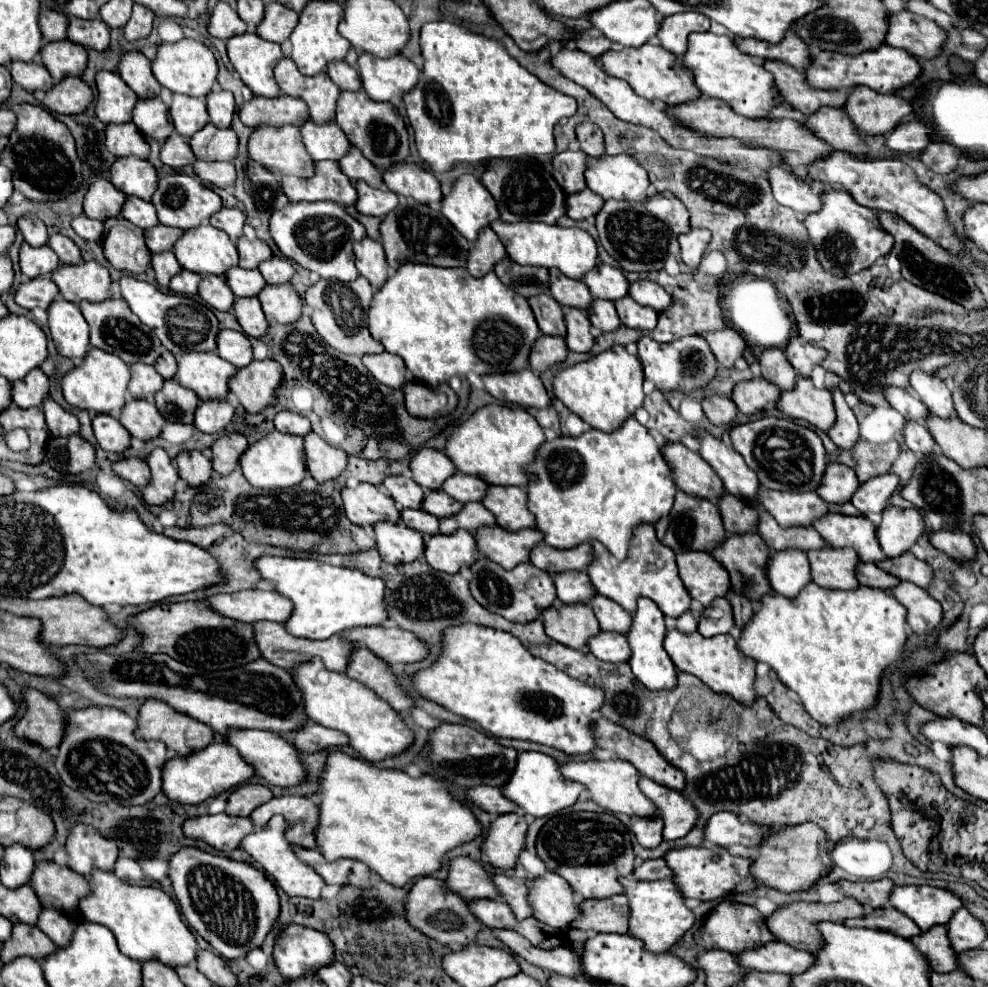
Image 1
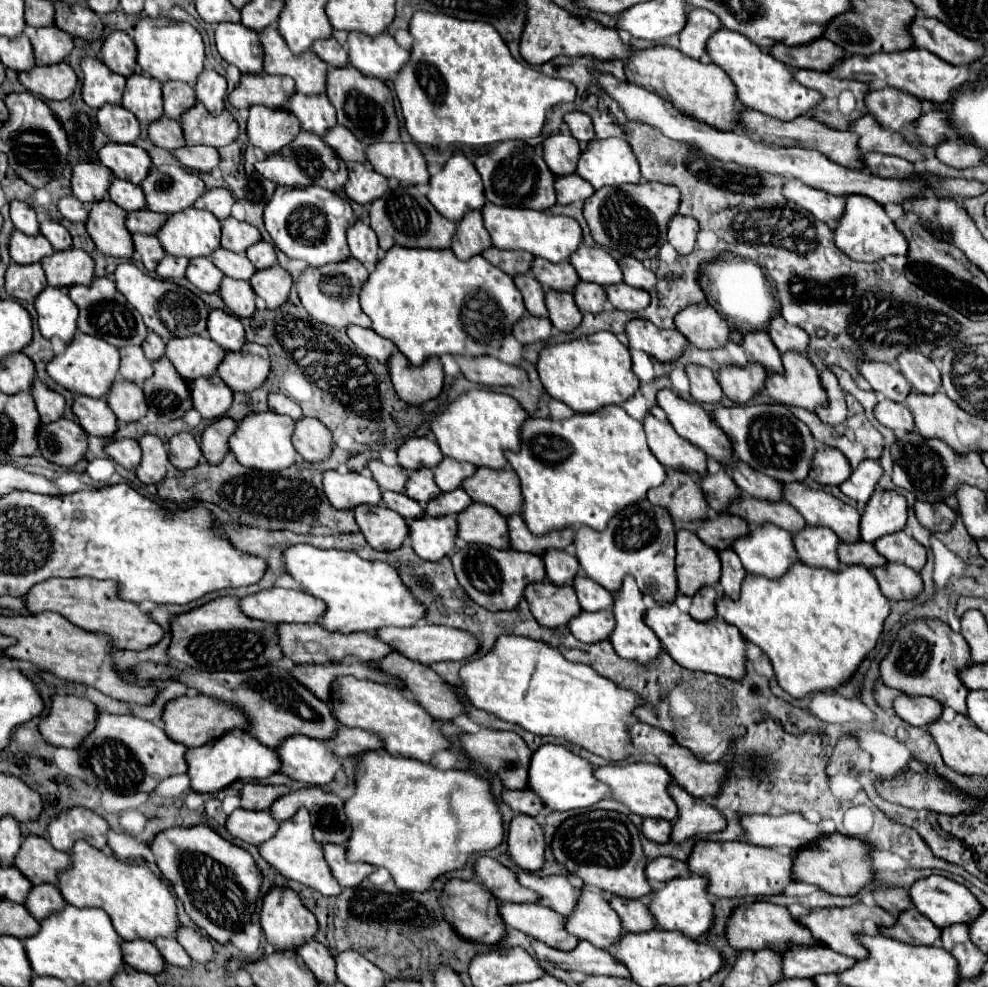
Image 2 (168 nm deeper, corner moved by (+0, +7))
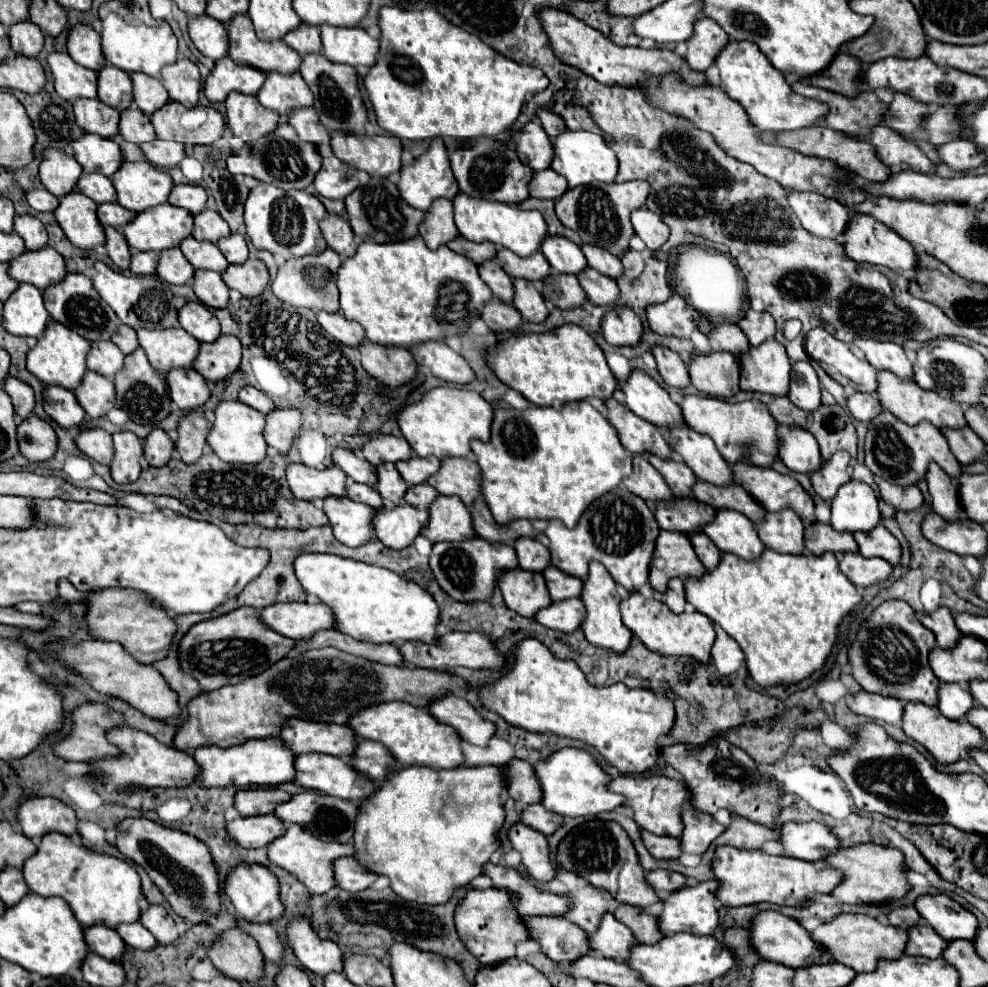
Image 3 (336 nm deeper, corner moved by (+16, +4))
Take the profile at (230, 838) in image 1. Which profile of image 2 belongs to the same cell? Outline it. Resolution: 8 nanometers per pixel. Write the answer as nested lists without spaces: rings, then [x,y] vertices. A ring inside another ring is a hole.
[[[236,809],[228,817],[226,827],[234,837],[252,845],[260,845],[276,835],[280,823],[270,815],[270,811]]]

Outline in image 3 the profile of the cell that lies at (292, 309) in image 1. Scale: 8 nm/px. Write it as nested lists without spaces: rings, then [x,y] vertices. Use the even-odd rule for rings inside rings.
[[[248,260],[244,264],[230,264],[222,274],[228,288],[238,290],[244,298],[256,298],[270,284],[270,274],[260,260]]]

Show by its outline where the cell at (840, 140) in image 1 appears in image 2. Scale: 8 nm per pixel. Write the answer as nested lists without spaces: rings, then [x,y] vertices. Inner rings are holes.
[[[866,115],[858,121],[854,121],[852,129],[856,135],[860,135],[860,151],[870,153],[886,153],[886,155],[898,155],[906,161],[910,161],[912,165],[922,165],[924,155],[912,147],[910,143],[904,141],[904,137],[900,133],[894,133],[890,129],[884,129],[872,115]]]

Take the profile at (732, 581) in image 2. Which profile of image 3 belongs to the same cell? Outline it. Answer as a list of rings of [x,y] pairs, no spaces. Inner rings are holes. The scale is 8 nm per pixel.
[[[698,532],[690,538],[694,550],[696,550],[696,556],[700,558],[700,562],[704,564],[706,572],[712,572],[718,564],[720,564],[720,550],[716,548],[716,544],[712,544],[712,540],[708,540],[708,536],[704,536],[704,532]]]

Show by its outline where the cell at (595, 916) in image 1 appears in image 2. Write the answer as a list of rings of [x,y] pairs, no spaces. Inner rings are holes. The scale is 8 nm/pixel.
[[[612,897],[610,905],[618,913],[618,917],[622,919],[622,925],[626,931],[640,933],[640,931],[652,931],[658,927],[652,913],[648,911],[648,907],[642,901]]]

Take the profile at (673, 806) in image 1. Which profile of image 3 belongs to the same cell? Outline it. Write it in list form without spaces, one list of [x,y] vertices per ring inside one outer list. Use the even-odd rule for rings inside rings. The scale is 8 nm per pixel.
[[[692,806],[684,808],[682,822],[684,822],[684,832],[680,836],[682,852],[702,854],[710,846],[710,842],[724,832],[724,826],[718,824],[710,814],[698,812]]]

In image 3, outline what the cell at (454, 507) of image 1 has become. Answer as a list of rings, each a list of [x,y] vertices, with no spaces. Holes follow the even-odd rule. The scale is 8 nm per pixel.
[[[394,464],[378,466],[378,492],[388,504],[402,504],[404,492],[408,492],[408,484],[404,484],[404,478],[396,472]]]

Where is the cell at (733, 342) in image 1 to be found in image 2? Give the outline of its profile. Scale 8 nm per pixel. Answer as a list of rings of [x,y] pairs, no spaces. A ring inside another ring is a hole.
[[[706,301],[684,307],[674,319],[676,329],[698,349],[716,349],[728,341],[730,327],[726,319]]]

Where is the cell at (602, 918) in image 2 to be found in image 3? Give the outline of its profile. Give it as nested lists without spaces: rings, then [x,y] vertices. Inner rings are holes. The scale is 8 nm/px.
[[[606,912],[604,916],[600,916],[600,926],[596,928],[596,932],[588,934],[588,942],[594,956],[624,962],[636,940],[622,922],[618,922],[610,912]]]

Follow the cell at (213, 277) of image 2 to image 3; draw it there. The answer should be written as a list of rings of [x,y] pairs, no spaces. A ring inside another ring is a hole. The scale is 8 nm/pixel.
[[[170,248],[166,252],[160,252],[160,264],[158,264],[158,276],[168,284],[192,284],[196,268],[188,264],[180,248]]]

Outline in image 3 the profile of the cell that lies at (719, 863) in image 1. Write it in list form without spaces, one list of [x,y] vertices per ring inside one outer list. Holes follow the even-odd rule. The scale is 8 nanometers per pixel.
[[[718,846],[714,850],[716,860],[712,860],[712,872],[718,880],[716,900],[722,906],[744,906],[744,904],[758,904],[758,902],[774,902],[780,906],[800,906],[812,894],[830,894],[834,886],[842,880],[842,874],[834,868],[820,868],[814,862],[788,858],[788,856],[770,856],[762,850],[740,850],[734,846]]]

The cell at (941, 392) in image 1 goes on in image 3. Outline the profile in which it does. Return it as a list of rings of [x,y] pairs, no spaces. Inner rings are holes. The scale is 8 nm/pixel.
[[[858,338],[856,346],[866,354],[866,360],[876,370],[890,370],[900,380],[912,378],[912,362],[908,360],[902,346],[894,342],[874,342],[874,340],[864,340],[864,338]]]

